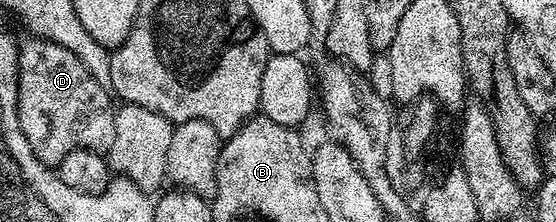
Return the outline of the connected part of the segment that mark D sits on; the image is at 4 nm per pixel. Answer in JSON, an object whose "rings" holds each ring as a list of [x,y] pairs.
{"rings":[[[28,37],[20,48],[20,99],[16,102],[22,133],[34,149],[34,157],[53,169],[59,168],[66,153],[79,147],[107,153],[114,145],[116,111],[109,88],[88,72],[86,65],[51,39]]]}

